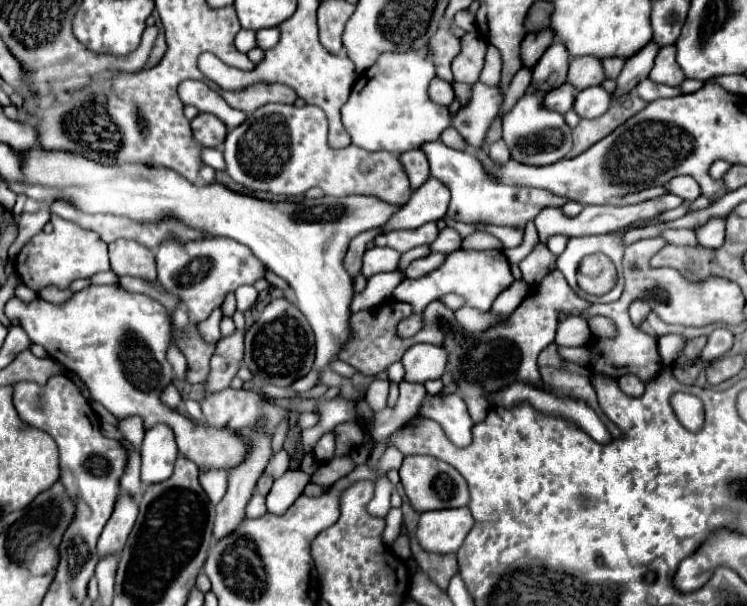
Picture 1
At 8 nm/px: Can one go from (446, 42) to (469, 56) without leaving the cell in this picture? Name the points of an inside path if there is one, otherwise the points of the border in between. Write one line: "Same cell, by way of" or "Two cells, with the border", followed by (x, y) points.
Two cells, with the border (451, 78), (451, 62), (453, 61), (453, 58), (455, 58), (455, 56), (460, 52), (460, 39)

